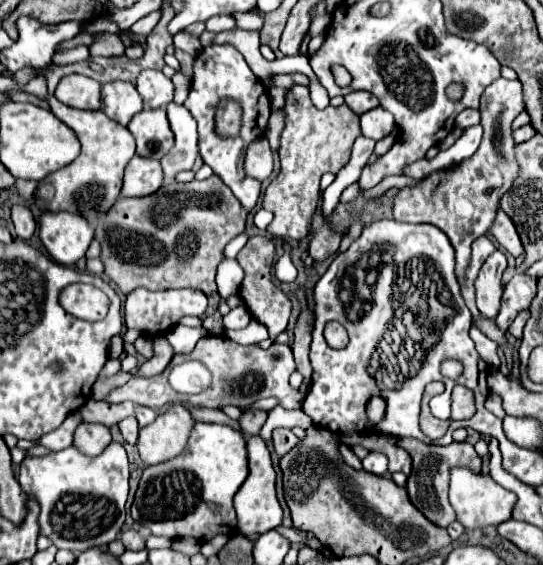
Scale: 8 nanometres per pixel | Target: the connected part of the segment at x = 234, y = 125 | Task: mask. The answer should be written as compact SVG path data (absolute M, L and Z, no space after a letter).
M224 99L216 107L216 133L220 133L222 137L236 137L240 133L240 117L240 105L232 99Z

